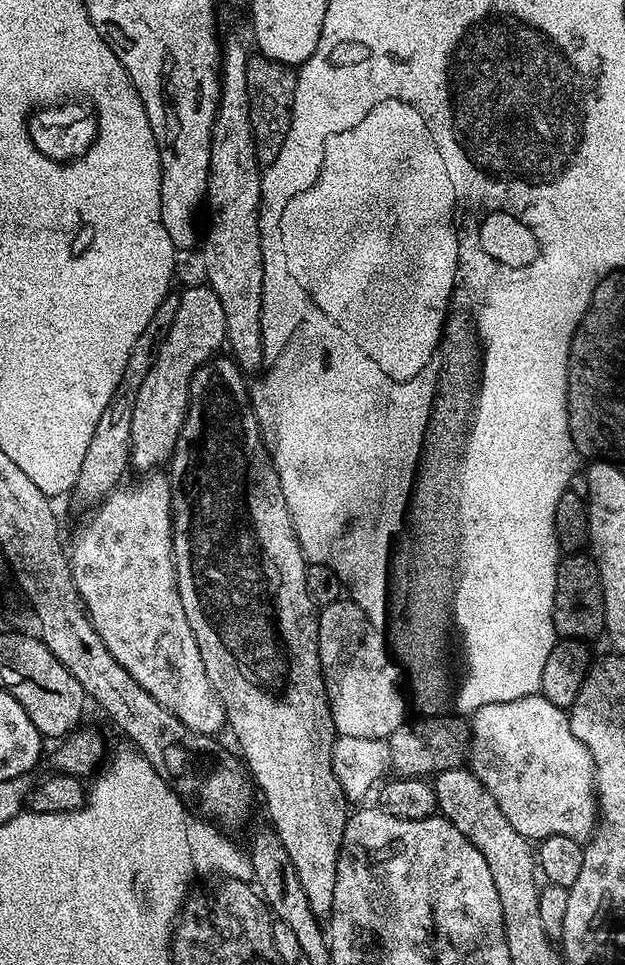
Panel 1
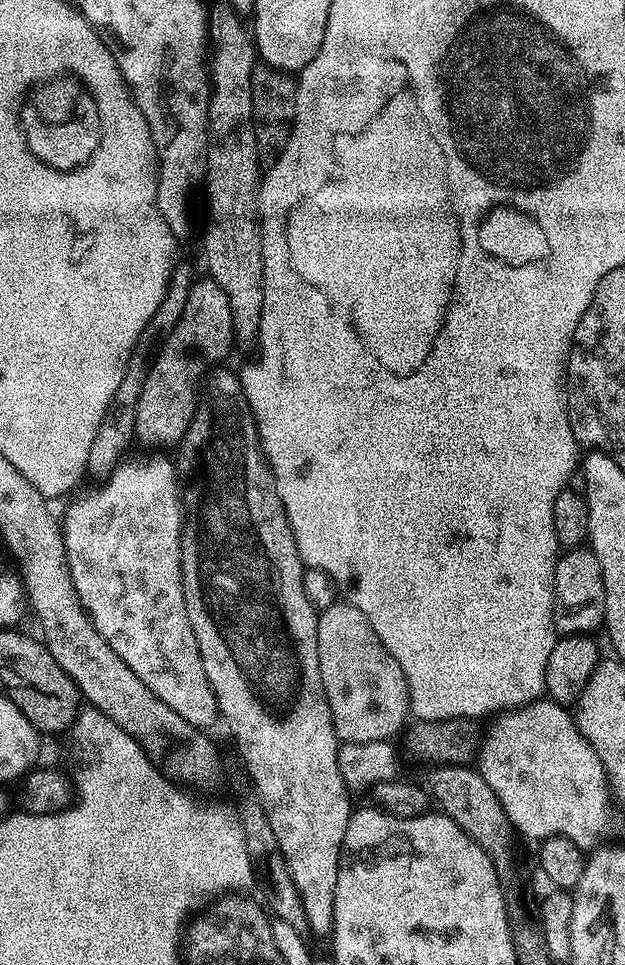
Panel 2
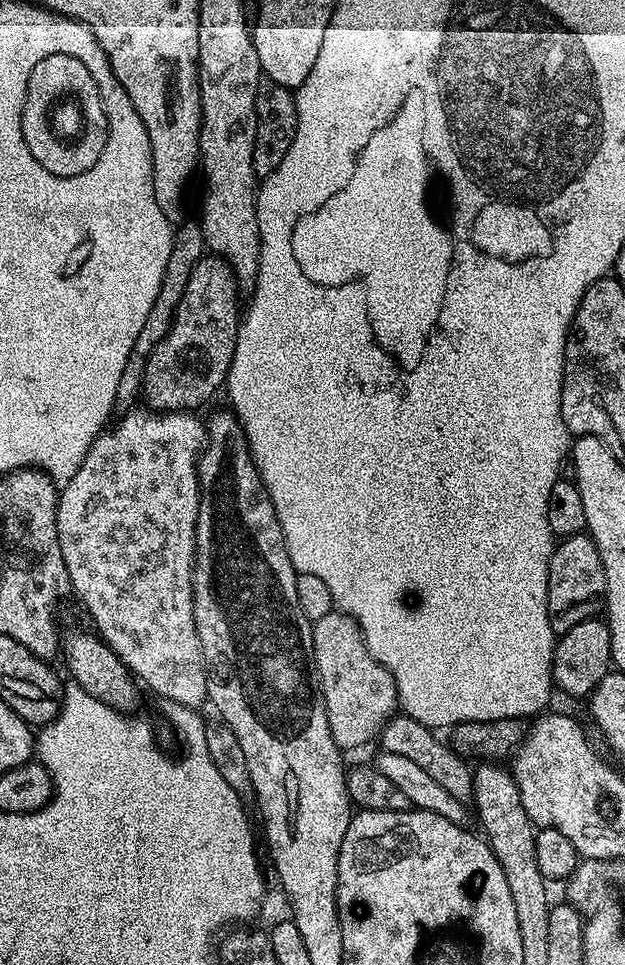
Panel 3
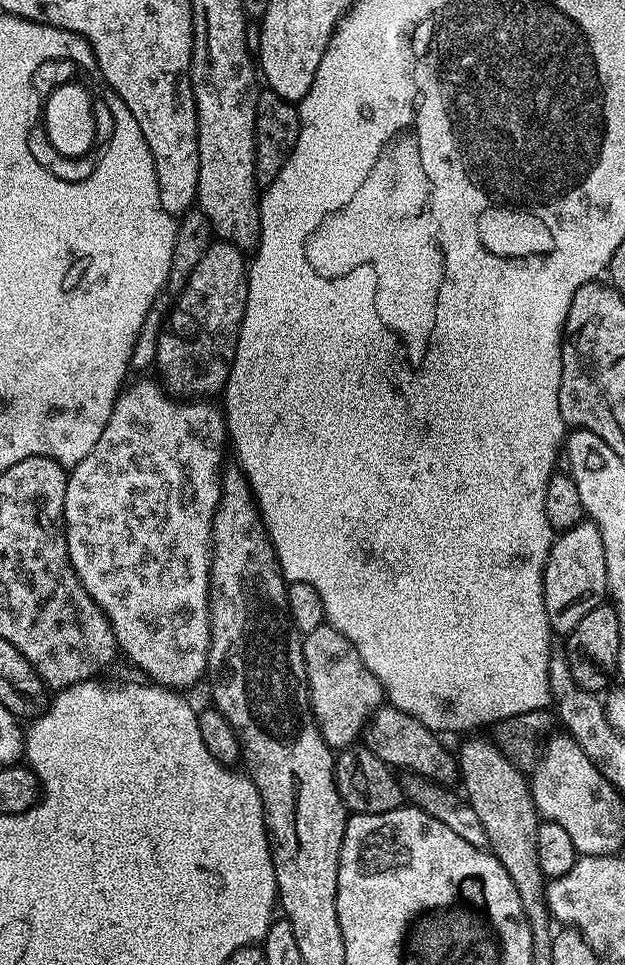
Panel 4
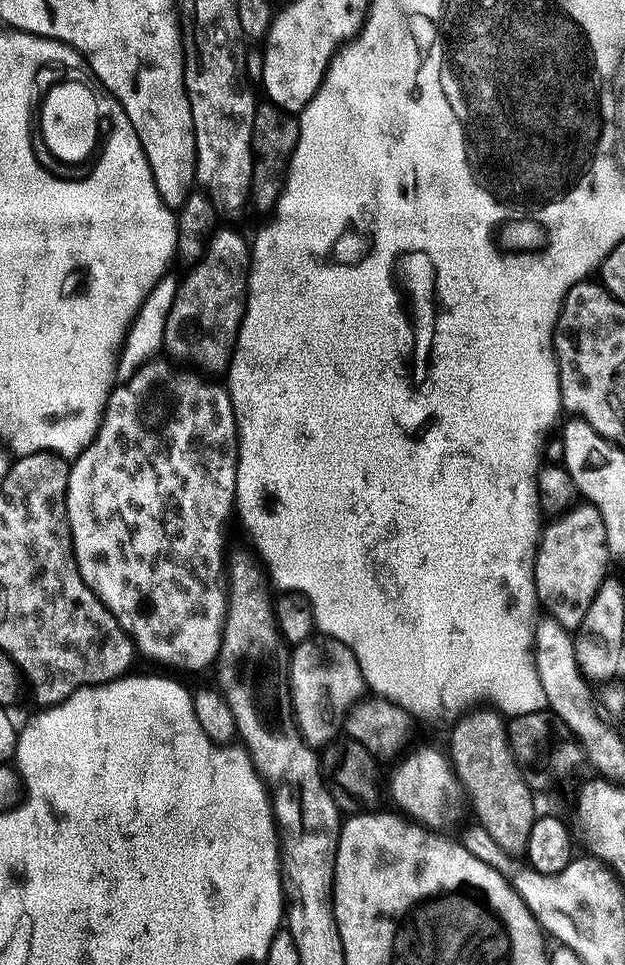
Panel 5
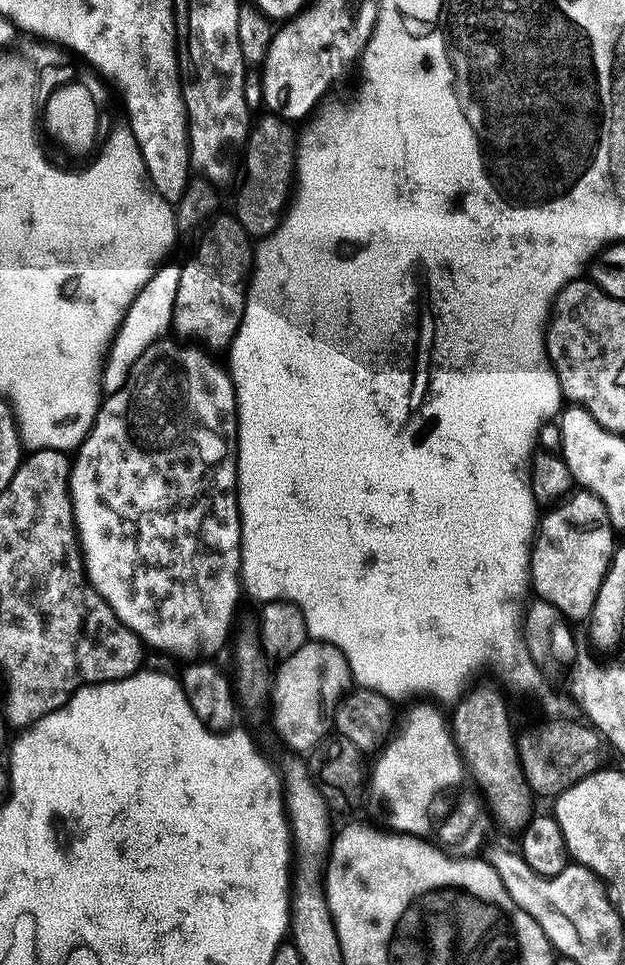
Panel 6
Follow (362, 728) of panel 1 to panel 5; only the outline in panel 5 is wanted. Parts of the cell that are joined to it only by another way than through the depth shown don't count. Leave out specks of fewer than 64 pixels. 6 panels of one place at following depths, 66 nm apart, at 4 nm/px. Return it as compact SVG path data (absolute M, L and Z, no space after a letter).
M323 634L303 640L291 649L290 687L296 727L304 741L317 750L337 739L336 731L339 728L341 731L348 713L360 703L366 692L364 675L354 654L342 642Z

